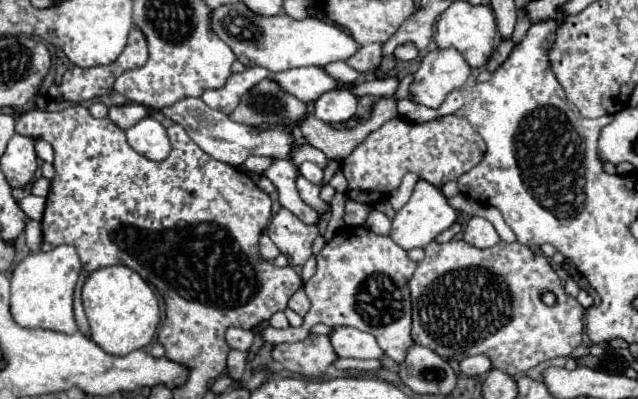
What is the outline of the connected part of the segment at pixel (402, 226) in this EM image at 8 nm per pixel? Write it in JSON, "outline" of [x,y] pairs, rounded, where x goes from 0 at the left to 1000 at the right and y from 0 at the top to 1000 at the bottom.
{"outline":[[[657,449],[644,499],[622,529],[616,549],[616,574],[613,574],[613,599],[632,619],[635,629],[647,619],[669,619],[691,579],[707,569],[716,554],[716,529],[704,514],[701,494],[691,484],[688,469],[679,469],[672,454]]]}

